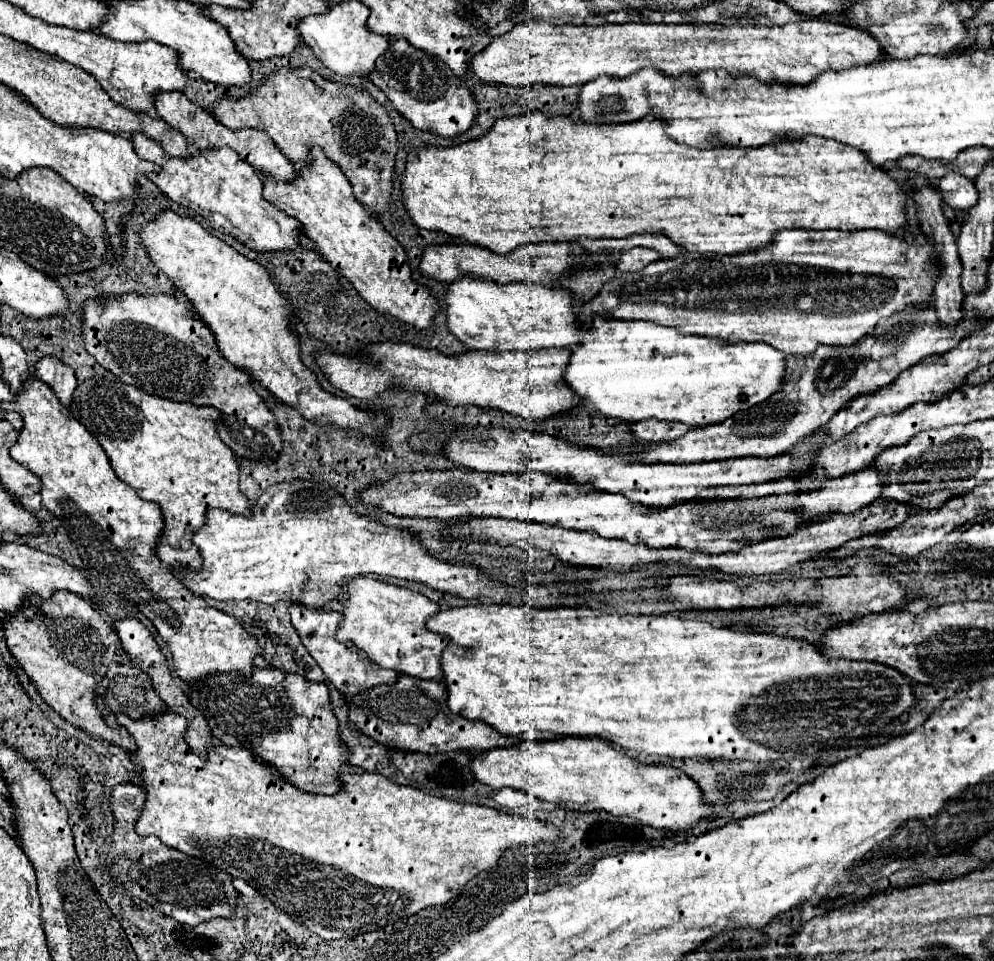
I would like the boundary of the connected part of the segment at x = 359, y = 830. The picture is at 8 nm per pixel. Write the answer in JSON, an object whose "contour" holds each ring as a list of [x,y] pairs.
{"contour":[[[98,698],[98,708],[102,712],[102,716],[106,718],[106,722],[110,726],[124,726],[128,732],[132,732],[138,750],[130,754],[130,760],[140,764],[144,768],[142,772],[142,780],[144,780],[144,788],[148,792],[146,798],[146,806],[142,816],[138,818],[136,824],[136,832],[140,836],[158,836],[166,846],[176,848],[180,852],[186,852],[190,856],[198,856],[202,860],[210,860],[214,866],[228,870],[234,878],[242,878],[246,880],[250,886],[254,886],[260,894],[268,896],[272,900],[272,904],[276,908],[280,908],[282,912],[286,912],[288,916],[298,918],[300,922],[306,922],[306,926],[316,932],[320,938],[332,938],[332,940],[340,940],[340,938],[358,938],[358,936],[372,936],[374,932],[382,930],[382,928],[394,928],[394,924],[402,924],[402,920],[406,920],[408,916],[418,914],[420,910],[428,908],[428,906],[438,906],[438,904],[446,904],[450,900],[454,900],[456,896],[460,896],[460,892],[464,890],[466,882],[470,882],[472,878],[476,878],[482,870],[490,870],[498,864],[498,860],[504,856],[506,850],[518,848],[520,844],[536,844],[536,842],[554,842],[558,838],[558,828],[554,824],[542,822],[542,820],[530,820],[526,816],[520,814],[504,814],[498,812],[490,806],[482,806],[482,804],[462,804],[462,802],[452,802],[446,798],[436,798],[430,794],[424,794],[422,790],[416,790],[412,786],[402,786],[396,784],[388,778],[384,778],[382,774],[376,772],[362,772],[362,774],[342,774],[342,792],[334,794],[334,796],[320,796],[320,794],[308,794],[302,792],[300,788],[296,788],[294,784],[290,784],[274,766],[270,766],[268,762],[262,762],[254,752],[250,752],[248,748],[226,748],[226,746],[216,746],[210,750],[208,760],[202,760],[200,756],[196,756],[194,752],[190,752],[184,734],[186,734],[186,720],[174,712],[168,712],[164,716],[158,716],[154,720],[132,720],[126,714],[112,714],[106,710],[106,702],[102,698]]]}

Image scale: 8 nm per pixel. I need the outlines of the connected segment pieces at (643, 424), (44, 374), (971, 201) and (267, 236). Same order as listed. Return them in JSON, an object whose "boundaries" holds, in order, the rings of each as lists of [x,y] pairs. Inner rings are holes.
{"boundaries":[[[[640,420],[632,424],[632,432],[640,442],[660,442],[660,440],[676,440],[686,432],[694,430],[682,422],[662,422],[662,420]]],[[[46,356],[38,362],[36,376],[56,392],[56,396],[60,398],[60,402],[64,406],[72,404],[78,380],[76,380],[74,372],[68,366],[64,366],[60,360],[54,360],[54,358]]],[[[950,172],[940,178],[940,188],[944,192],[944,200],[958,210],[970,210],[978,202],[978,190],[972,180],[960,176],[958,172]]],[[[134,134],[132,136],[132,142],[134,142],[134,148],[138,152],[140,158],[144,160],[152,160],[156,162],[162,170],[158,174],[148,174],[148,178],[174,202],[178,202],[180,206],[186,206],[194,212],[198,212],[202,218],[206,218],[206,222],[222,232],[222,234],[230,234],[234,236],[236,240],[240,240],[246,248],[276,248],[276,252],[292,252],[296,250],[296,246],[300,244],[300,236],[302,234],[302,224],[298,224],[298,220],[286,216],[284,212],[278,212],[278,208],[274,208],[264,196],[262,196],[262,190],[264,190],[264,180],[262,176],[258,176],[258,172],[246,164],[244,160],[240,160],[240,156],[230,150],[230,148],[220,148],[220,150],[214,150],[214,152],[200,152],[196,156],[190,156],[190,158],[170,158],[162,146],[142,134]],[[196,188],[210,188],[210,194],[204,194]]]]}

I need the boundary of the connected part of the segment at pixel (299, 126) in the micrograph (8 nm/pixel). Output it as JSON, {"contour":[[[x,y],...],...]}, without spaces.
{"contour":[[[282,68],[276,74],[268,76],[262,86],[256,88],[246,98],[232,100],[232,98],[222,98],[214,106],[214,116],[218,122],[228,126],[230,130],[240,130],[240,128],[258,128],[264,130],[272,142],[282,150],[282,154],[294,162],[294,164],[310,164],[310,148],[320,146],[324,154],[336,162],[342,172],[348,176],[352,182],[352,188],[356,192],[356,198],[364,204],[368,212],[374,214],[384,214],[388,212],[388,202],[392,196],[392,178],[394,178],[394,160],[396,160],[396,150],[398,150],[398,140],[396,140],[396,130],[386,114],[386,110],[366,92],[356,86],[342,86],[330,80],[324,80],[320,74],[316,74],[310,68]]]}

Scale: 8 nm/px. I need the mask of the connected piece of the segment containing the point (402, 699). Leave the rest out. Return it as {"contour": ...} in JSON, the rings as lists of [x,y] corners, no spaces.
{"contour":[[[402,674],[392,686],[380,684],[372,690],[356,694],[350,700],[350,720],[366,736],[388,748],[424,754],[450,750],[468,750],[480,754],[490,748],[504,748],[516,744],[516,736],[502,736],[480,720],[468,720],[460,714],[454,714],[446,702],[448,696],[444,682],[420,680]]]}

